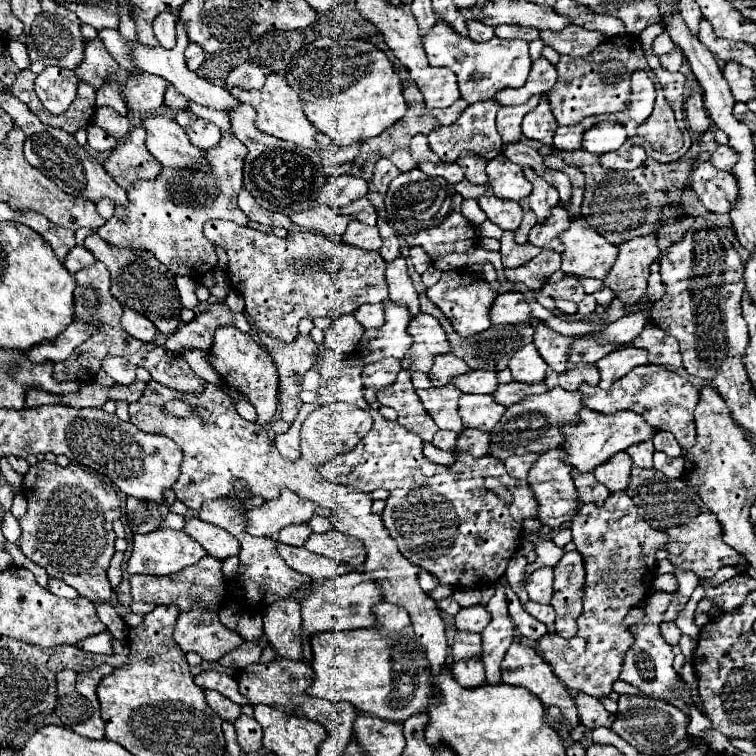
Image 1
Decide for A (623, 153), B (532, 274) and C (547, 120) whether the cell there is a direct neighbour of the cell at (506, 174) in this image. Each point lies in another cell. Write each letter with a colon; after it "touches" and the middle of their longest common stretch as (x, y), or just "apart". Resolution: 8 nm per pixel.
A: apart
B: apart
C: apart

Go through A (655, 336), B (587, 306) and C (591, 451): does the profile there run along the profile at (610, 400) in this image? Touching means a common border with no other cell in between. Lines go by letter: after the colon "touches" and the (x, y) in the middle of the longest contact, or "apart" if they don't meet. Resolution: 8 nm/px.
A: touches (661, 365)
B: apart
C: touches (622, 410)

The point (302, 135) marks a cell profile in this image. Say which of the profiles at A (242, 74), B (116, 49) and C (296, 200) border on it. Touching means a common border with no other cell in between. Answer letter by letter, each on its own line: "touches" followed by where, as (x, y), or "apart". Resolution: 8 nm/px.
A: touches (251, 89)
B: touches (233, 96)
C: touches (274, 135)

